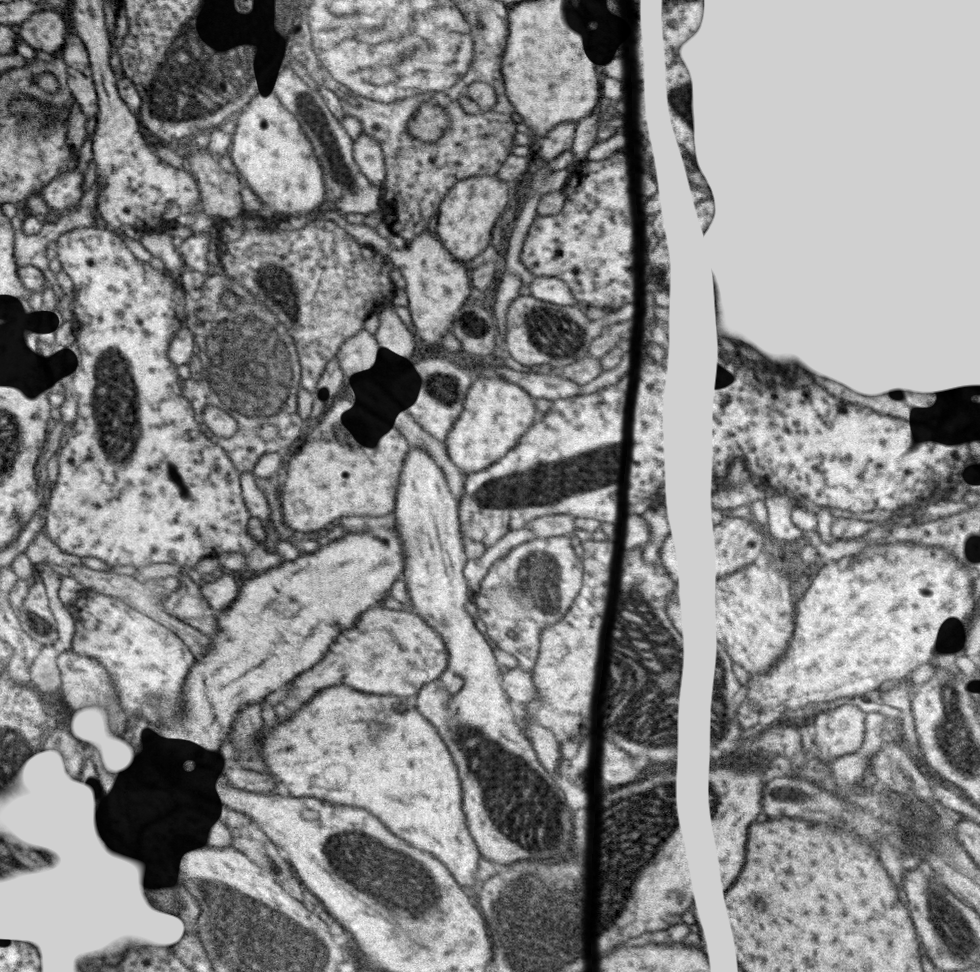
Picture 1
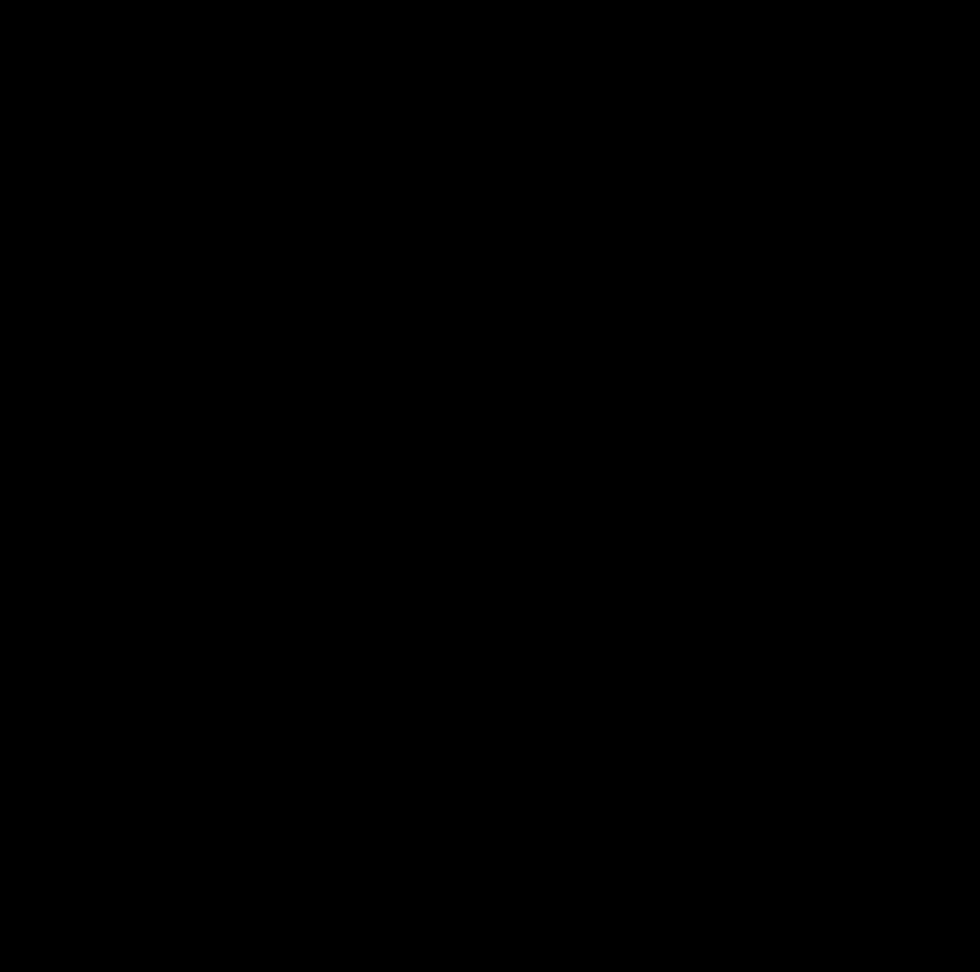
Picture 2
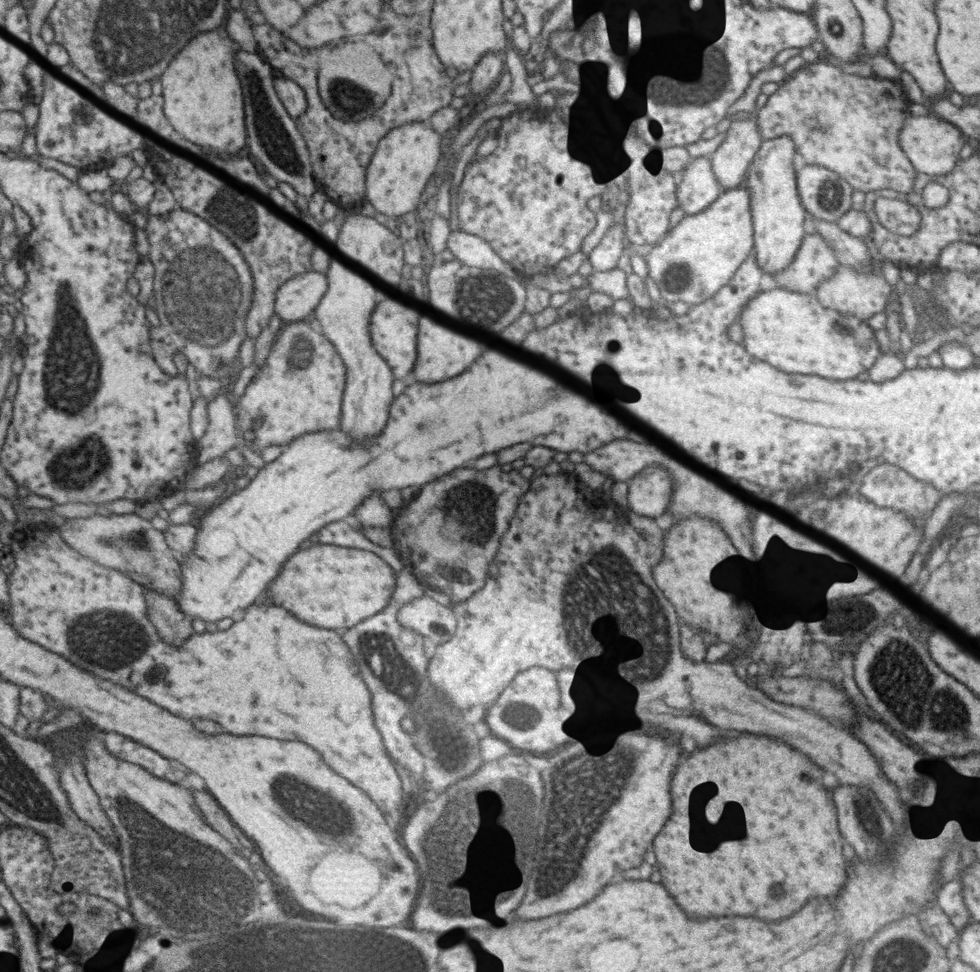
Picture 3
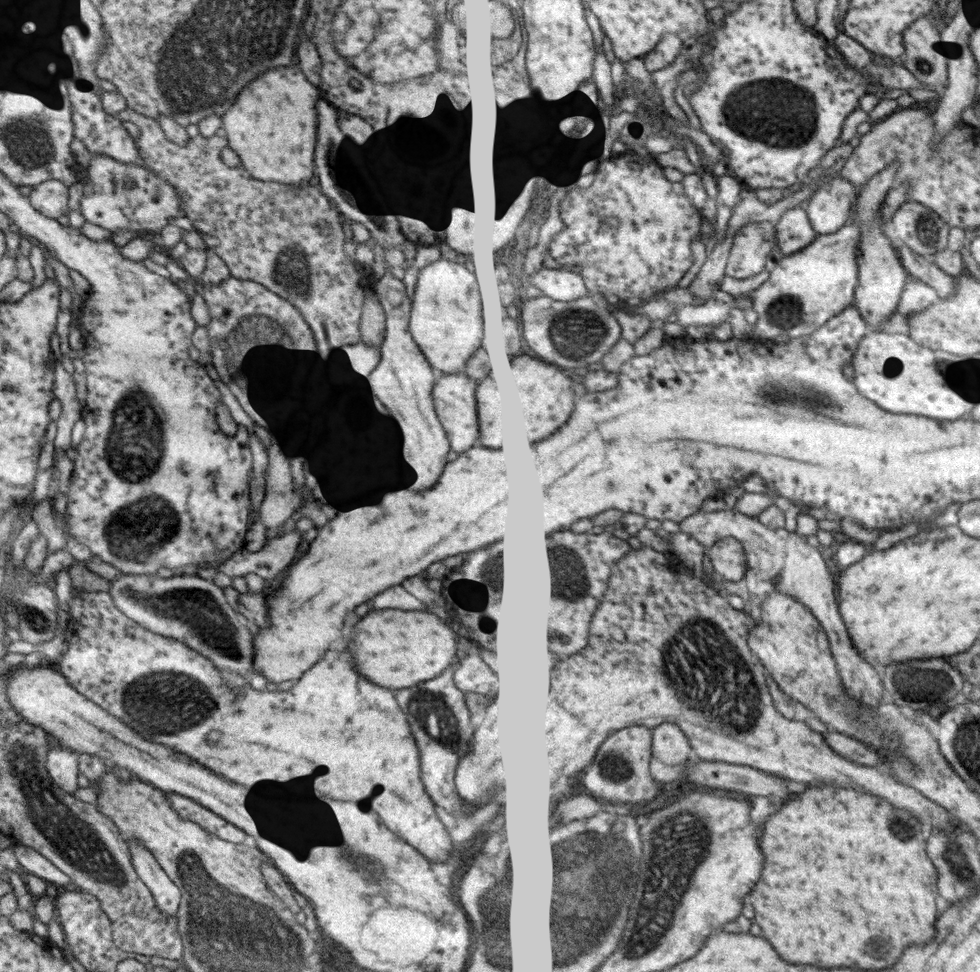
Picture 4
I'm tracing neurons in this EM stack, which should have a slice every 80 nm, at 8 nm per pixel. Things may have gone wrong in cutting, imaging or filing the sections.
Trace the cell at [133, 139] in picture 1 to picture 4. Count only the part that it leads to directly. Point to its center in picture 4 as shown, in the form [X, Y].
[122, 197]

